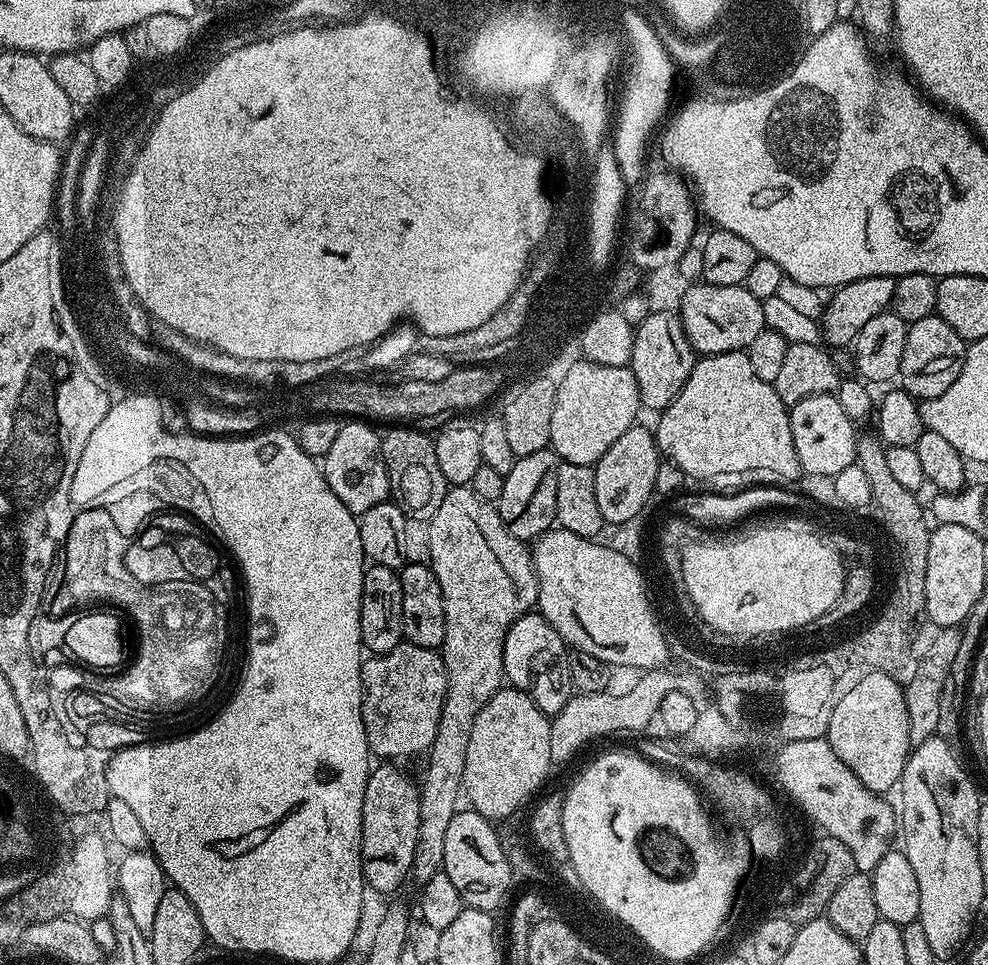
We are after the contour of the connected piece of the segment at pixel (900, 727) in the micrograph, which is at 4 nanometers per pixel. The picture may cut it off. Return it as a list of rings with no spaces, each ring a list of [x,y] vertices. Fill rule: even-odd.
[[[872,672],[858,682],[830,714],[826,739],[828,745],[850,766],[871,792],[888,794],[902,778],[902,770],[913,746],[910,740],[910,721],[904,697],[905,685],[884,672]]]

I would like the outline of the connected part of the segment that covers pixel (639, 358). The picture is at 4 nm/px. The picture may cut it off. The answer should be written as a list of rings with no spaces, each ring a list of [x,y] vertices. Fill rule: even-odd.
[[[651,311],[644,321],[635,325],[632,338],[630,367],[638,382],[638,394],[645,409],[663,410],[678,398],[690,370],[694,370],[698,353],[686,338],[679,315],[675,311]]]

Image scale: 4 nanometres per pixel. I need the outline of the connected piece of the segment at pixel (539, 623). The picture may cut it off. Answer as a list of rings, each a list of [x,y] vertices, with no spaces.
[[[533,610],[526,616],[520,616],[510,626],[504,643],[504,675],[511,687],[527,692],[538,710],[542,710],[549,718],[562,711],[574,695],[570,649],[558,630],[554,630],[554,626],[550,626],[539,611]]]

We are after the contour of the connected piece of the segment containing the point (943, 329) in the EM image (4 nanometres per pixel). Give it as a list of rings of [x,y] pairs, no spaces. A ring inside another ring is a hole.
[[[933,314],[909,324],[908,333],[906,334],[906,347],[902,349],[902,366],[898,377],[899,387],[909,392],[911,396],[915,396],[917,401],[938,398],[938,394],[943,394],[954,383],[954,378],[958,378],[958,370],[962,370],[965,347],[966,341],[958,334],[958,330],[953,330],[938,315]]]

